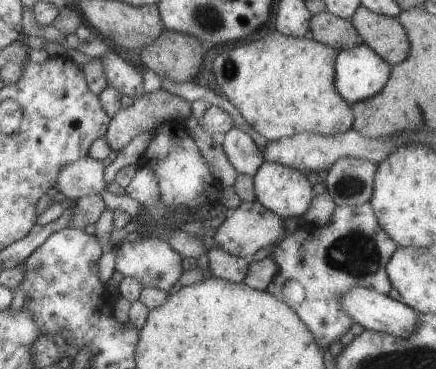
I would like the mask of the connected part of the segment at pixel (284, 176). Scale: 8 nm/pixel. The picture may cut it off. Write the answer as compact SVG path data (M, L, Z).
M265 161L253 178L257 200L281 218L302 217L310 209L314 182L301 171Z

